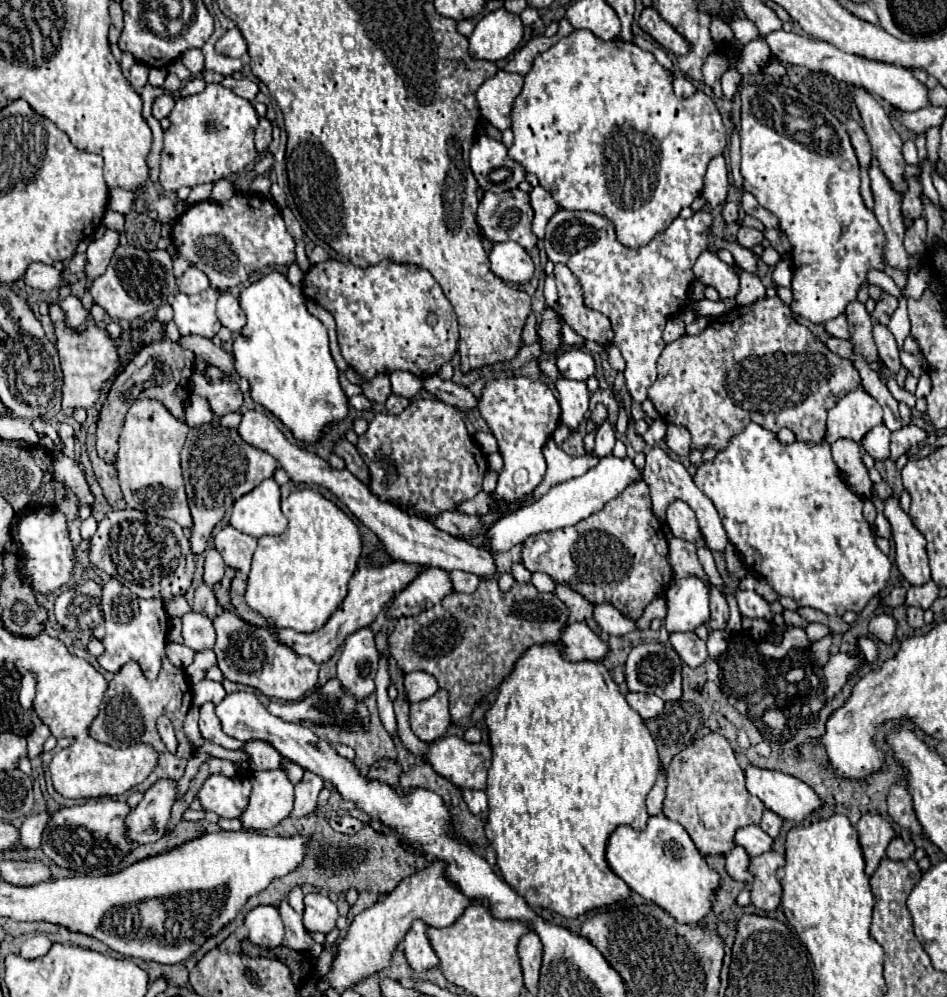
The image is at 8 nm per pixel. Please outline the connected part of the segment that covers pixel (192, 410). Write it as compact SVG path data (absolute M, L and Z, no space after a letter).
M190 396L190 400L186 402L186 424L192 428L192 426L200 426L200 424L206 424L213 419L212 411L206 400L200 398L200 396Z

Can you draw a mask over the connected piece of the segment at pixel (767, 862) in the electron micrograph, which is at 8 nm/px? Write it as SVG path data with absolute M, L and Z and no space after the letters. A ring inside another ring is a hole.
M768 850L760 856L750 858L750 874L754 876L752 904L760 910L774 910L780 906L782 886L776 880L776 870L784 864L784 856Z

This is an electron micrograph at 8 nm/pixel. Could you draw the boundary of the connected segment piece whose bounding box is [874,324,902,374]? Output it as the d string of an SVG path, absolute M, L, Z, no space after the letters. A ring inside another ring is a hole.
M874 324L874 342L878 346L878 356L880 360L896 374L902 364L898 358L898 348L896 348L896 340L892 336L892 332L888 330L888 326L884 324Z

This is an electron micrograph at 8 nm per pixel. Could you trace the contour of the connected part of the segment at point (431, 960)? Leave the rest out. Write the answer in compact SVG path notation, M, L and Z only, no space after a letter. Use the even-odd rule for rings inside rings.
M416 920L412 924L408 934L404 936L402 948L404 948L404 954L410 962L410 966L414 968L414 972L424 972L428 968L438 966L438 956L426 936L426 922L424 920Z

